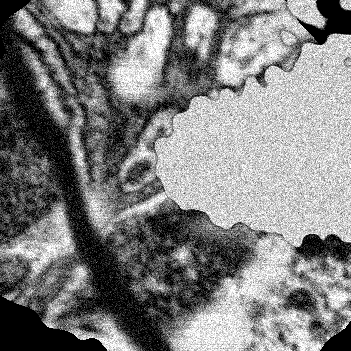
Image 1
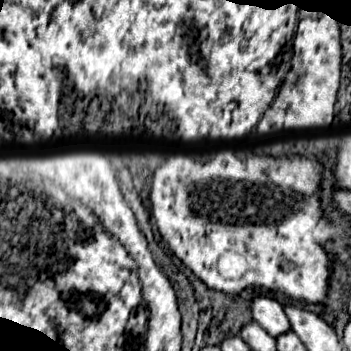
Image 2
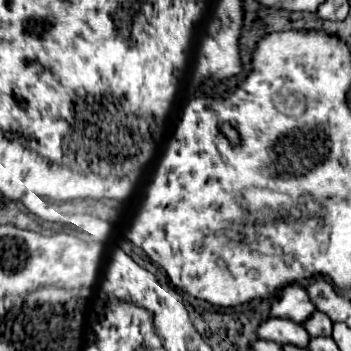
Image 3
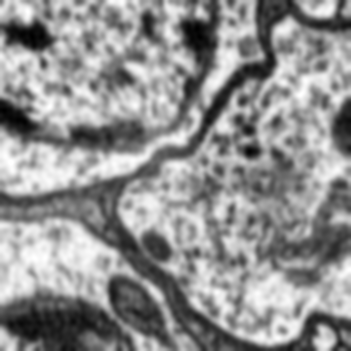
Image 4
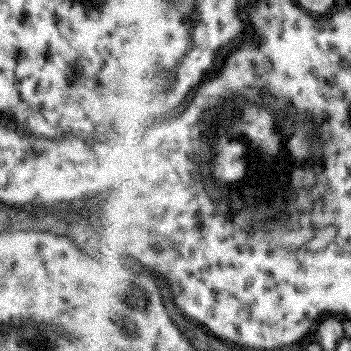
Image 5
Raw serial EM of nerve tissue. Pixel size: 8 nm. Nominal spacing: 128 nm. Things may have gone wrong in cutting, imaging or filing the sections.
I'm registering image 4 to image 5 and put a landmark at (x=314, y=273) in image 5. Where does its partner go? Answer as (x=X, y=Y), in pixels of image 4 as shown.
(x=313, y=285)

